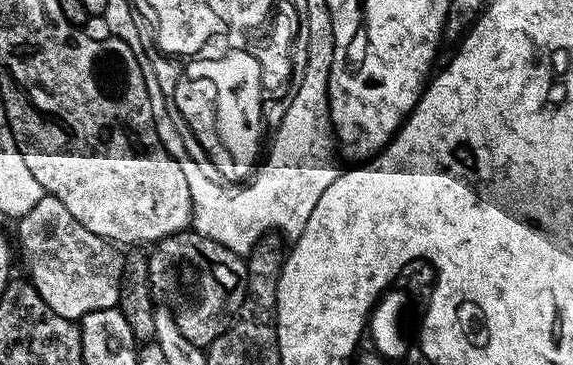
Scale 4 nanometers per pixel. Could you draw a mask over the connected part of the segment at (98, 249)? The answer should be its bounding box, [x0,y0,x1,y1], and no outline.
[17,193,124,321]

